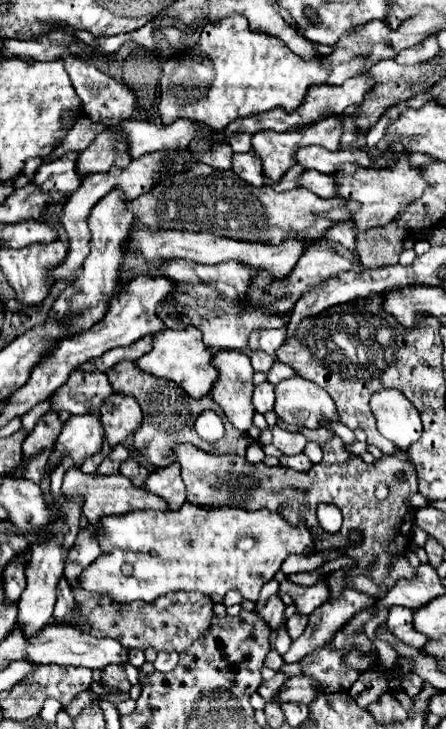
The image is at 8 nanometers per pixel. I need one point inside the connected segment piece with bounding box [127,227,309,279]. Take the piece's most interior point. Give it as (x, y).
(156, 245)

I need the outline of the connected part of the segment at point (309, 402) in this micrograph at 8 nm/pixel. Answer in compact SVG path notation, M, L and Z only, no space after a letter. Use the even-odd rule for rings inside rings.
M295 375L295 377L289 377L289 379L283 379L281 383L275 385L275 395L277 395L277 401L275 401L275 413L279 415L279 419L283 419L285 423L289 425L303 425L303 427L309 427L309 429L317 429L321 425L321 419L325 417L327 419L327 429L333 431L335 435L339 435L339 439L343 443L353 443L355 441L355 435L349 427L345 427L341 421L339 421L339 415L337 415L337 407L333 403L333 399L327 395L327 391L323 391L319 385Z

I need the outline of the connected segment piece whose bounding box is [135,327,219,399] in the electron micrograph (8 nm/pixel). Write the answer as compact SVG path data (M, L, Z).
M187 327L181 331L173 331L173 329L159 331L153 339L153 349L135 363L139 363L143 371L149 371L157 377L165 377L177 383L181 389L185 389L189 397L201 399L211 393L213 385L219 379L219 371L211 365L211 359L213 359L213 351L203 343L201 331L195 327Z

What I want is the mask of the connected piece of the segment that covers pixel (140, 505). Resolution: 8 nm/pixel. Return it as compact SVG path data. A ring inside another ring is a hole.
M71 467L67 473L65 473L65 479L63 479L63 495L67 499L77 499L77 497L83 497L85 499L85 505L83 505L83 515L87 517L89 523L97 525L101 523L103 517L111 517L111 515L125 515L125 513L131 513L131 511L137 511L137 509L157 509L157 511L169 511L167 503L163 499L159 499L157 495L145 491L143 487L137 487L133 485L127 477L123 475L85 475L79 467Z

